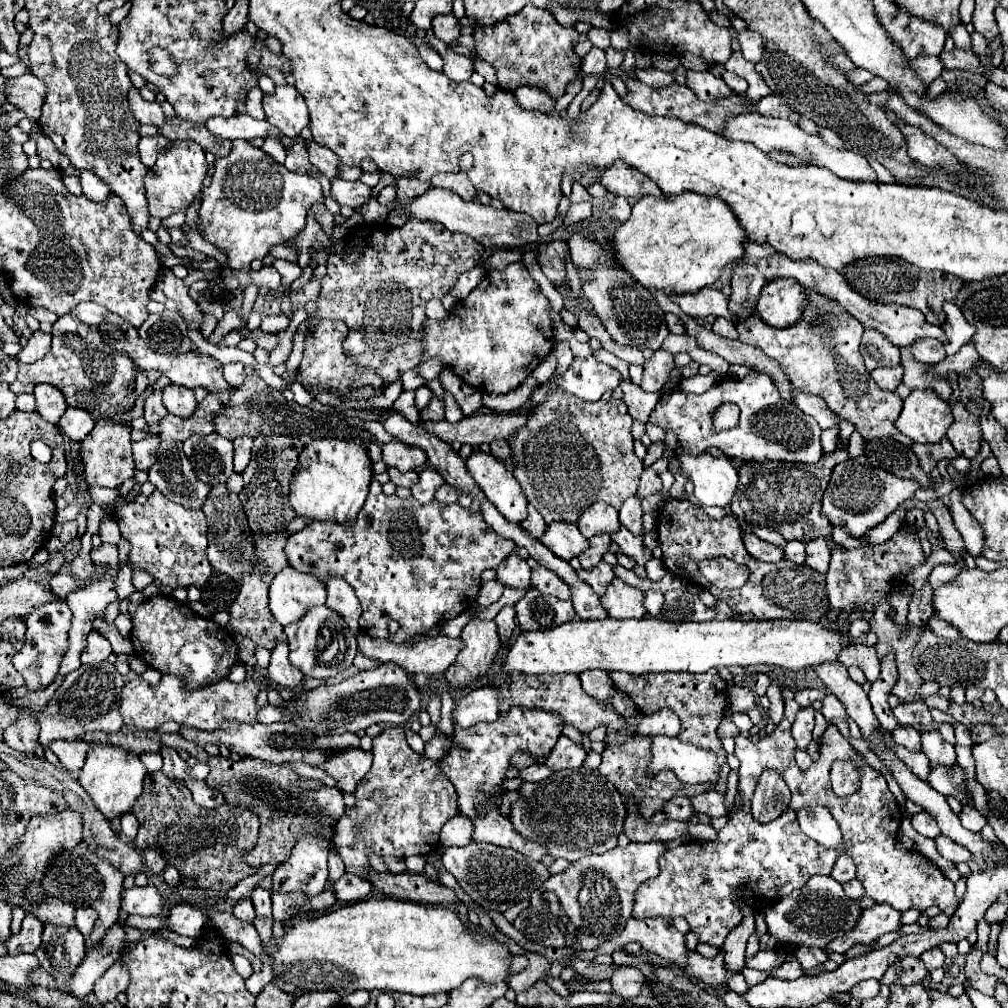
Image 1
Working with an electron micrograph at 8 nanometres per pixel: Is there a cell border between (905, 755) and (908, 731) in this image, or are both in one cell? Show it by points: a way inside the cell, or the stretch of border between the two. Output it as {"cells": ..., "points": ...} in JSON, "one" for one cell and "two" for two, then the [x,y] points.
{"cells":"two","points":[[891,731],[892,740],[894,740],[896,744],[899,744],[900,746],[903,746],[904,748],[907,748],[911,751],[921,751]]}

